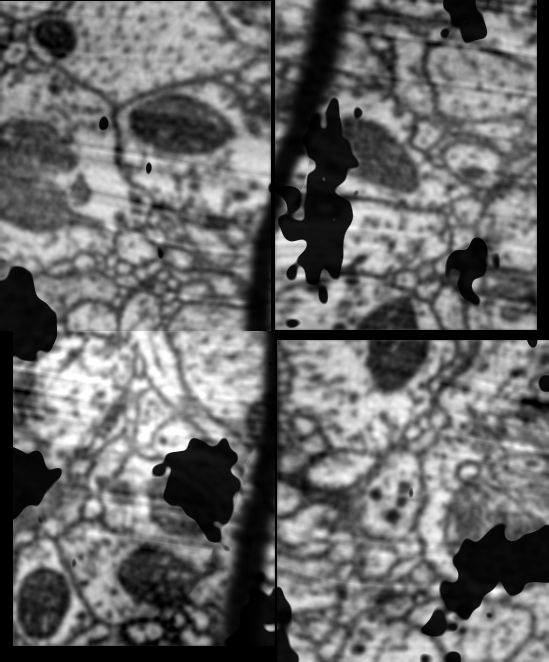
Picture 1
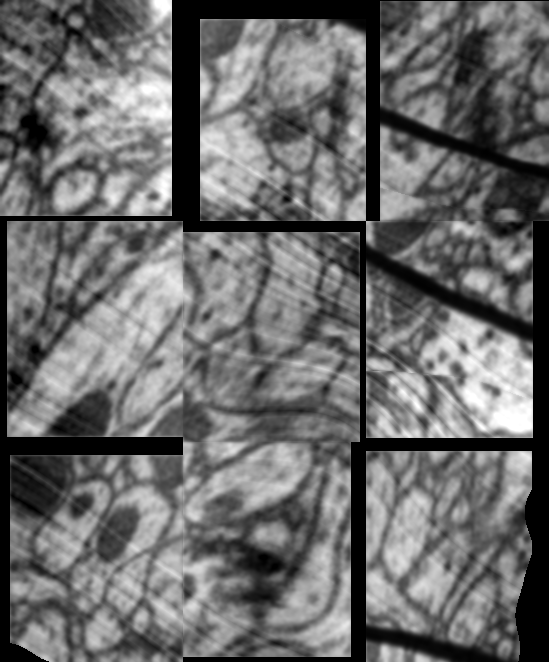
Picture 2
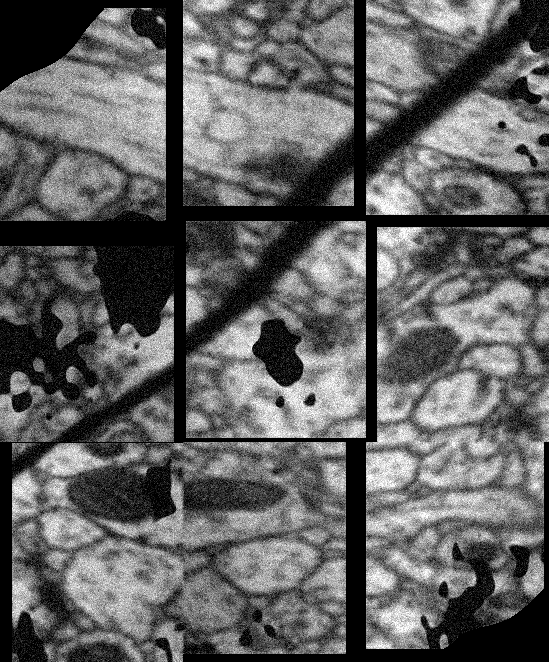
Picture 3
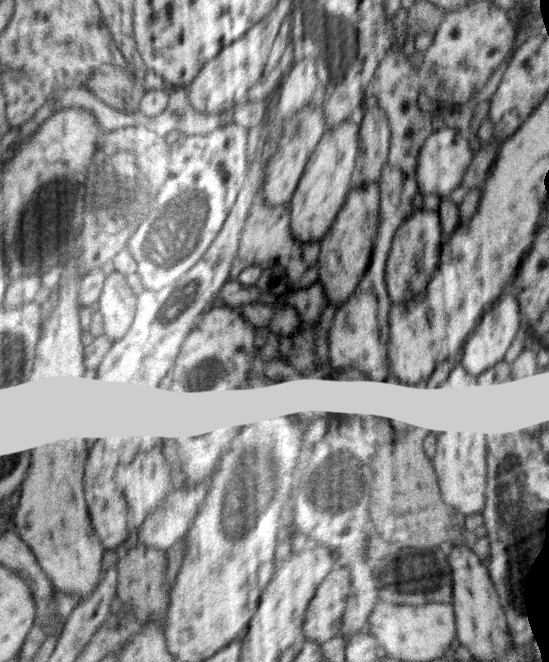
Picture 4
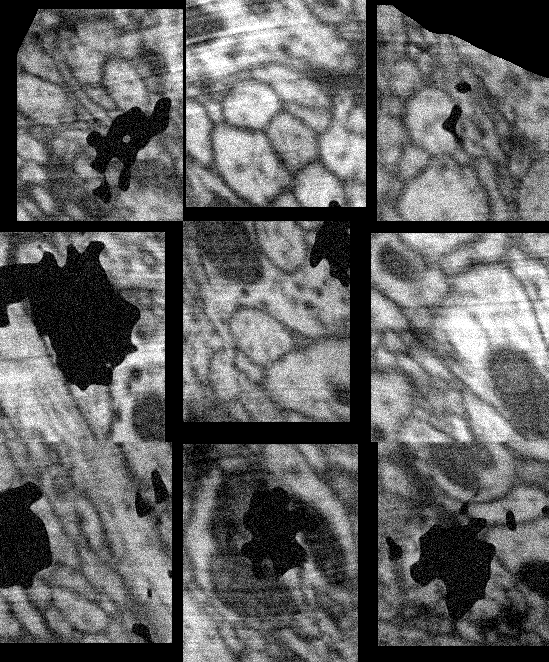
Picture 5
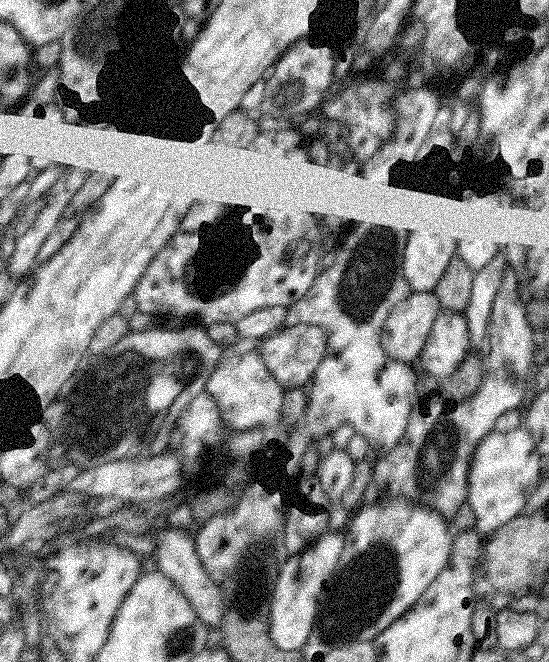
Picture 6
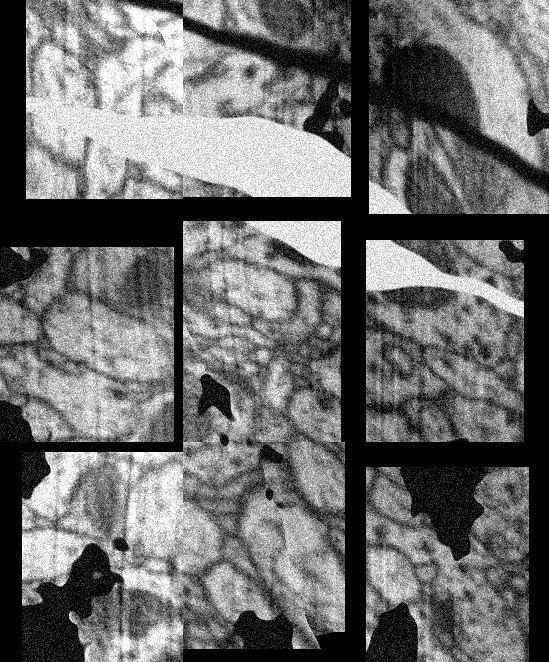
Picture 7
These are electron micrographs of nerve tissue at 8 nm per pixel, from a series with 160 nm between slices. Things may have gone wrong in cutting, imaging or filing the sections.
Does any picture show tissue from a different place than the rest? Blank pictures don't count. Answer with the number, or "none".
1

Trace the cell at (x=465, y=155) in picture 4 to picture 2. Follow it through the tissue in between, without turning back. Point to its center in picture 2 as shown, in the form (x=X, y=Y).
(x=76, y=189)

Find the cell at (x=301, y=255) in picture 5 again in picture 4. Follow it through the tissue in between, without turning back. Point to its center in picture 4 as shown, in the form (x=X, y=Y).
(x=348, y=250)

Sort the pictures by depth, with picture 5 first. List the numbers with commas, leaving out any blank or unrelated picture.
5, 6, 3, 2, 7, 4

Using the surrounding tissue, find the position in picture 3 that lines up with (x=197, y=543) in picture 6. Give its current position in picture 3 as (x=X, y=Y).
(x=74, y=409)

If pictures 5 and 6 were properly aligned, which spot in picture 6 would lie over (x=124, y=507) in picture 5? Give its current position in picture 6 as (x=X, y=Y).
(x=99, y=269)

